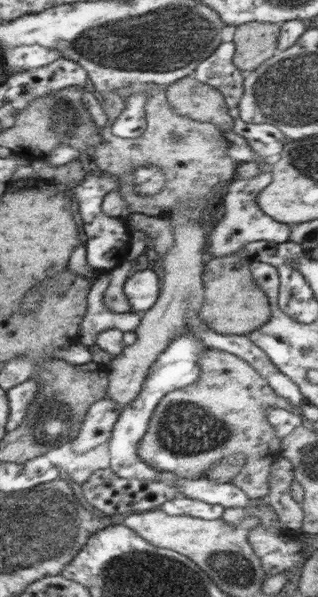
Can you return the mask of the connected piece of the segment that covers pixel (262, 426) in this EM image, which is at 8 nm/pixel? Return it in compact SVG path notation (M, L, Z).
M204 350L197 363L200 369L197 381L184 388L167 392L154 407L146 432L137 444L138 458L151 469L173 472L184 479L196 477L221 458L240 454L244 458L244 464L227 482L237 486L250 499L264 498L268 494L270 465L274 457L279 455L280 442L280 437L275 436L272 426L266 421L266 410L268 407L276 407L298 416L301 415L301 410L292 406L285 398L277 396L253 369L252 364L228 352Z

